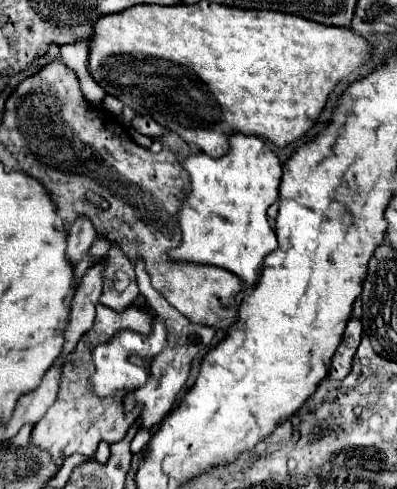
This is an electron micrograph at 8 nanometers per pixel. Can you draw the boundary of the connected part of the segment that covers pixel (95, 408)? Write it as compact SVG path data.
M84 335L78 341L76 349L72 353L68 353L68 357L64 357L58 397L56 397L54 405L48 409L48 413L34 425L34 431L30 435L30 445L48 451L54 459L56 467L60 467L64 457L70 457L72 453L92 457L102 439L106 439L106 443L120 441L140 413L140 409L134 409L132 413L124 415L124 411L122 411L124 393L118 393L116 397L106 397L106 399L92 397L92 393L86 389L90 373L94 373L92 343L90 343L90 337Z

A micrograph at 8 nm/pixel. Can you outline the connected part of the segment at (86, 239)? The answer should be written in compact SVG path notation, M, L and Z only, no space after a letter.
M80 215L72 227L70 227L70 235L68 235L68 259L72 263L78 263L82 259L82 255L90 249L92 241L96 237L96 229L92 225L92 221L86 215Z

